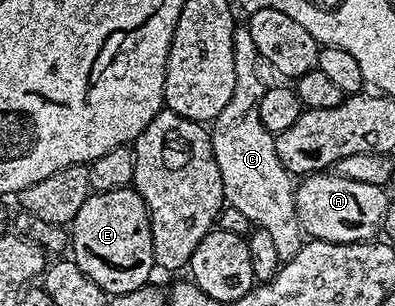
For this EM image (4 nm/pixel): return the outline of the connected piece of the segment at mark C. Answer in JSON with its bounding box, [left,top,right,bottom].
[211,23,303,263]

